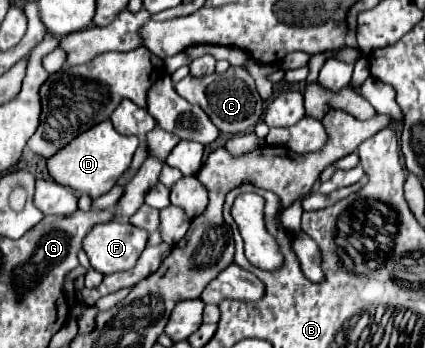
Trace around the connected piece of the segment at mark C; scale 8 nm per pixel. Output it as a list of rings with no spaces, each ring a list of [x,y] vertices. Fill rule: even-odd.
[[[229,67],[225,73],[213,73],[201,79],[189,75],[175,85],[175,91],[189,103],[199,105],[221,133],[245,133],[251,125],[259,123],[263,115],[263,99],[259,97],[251,75],[243,67]]]

